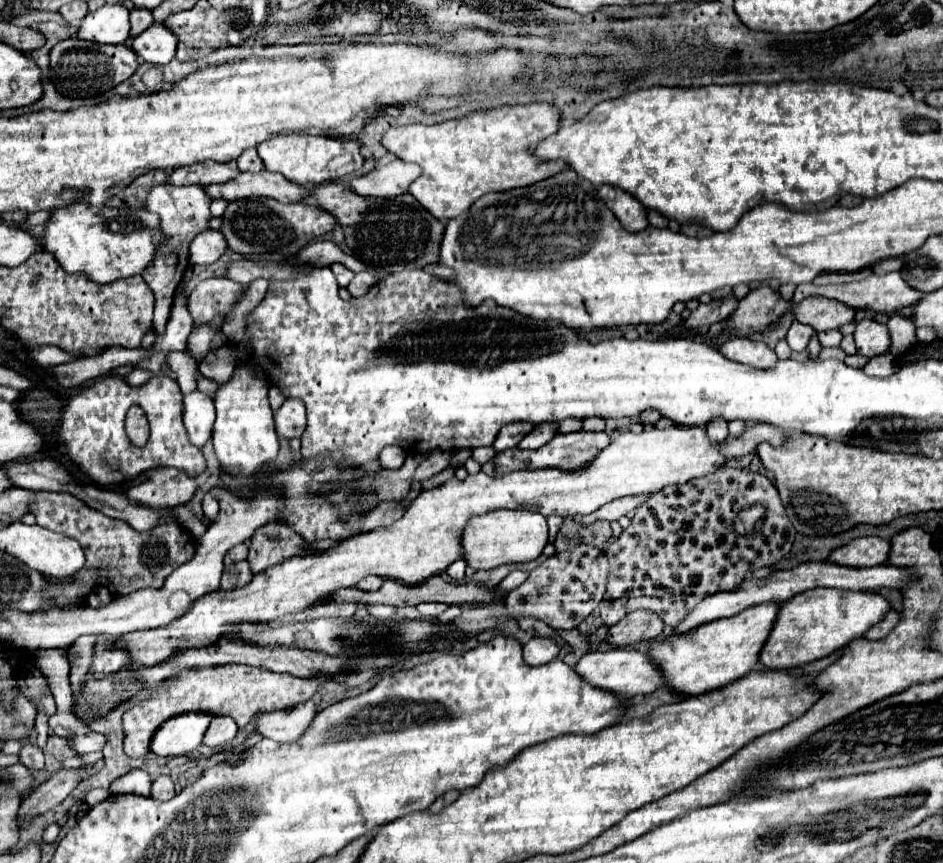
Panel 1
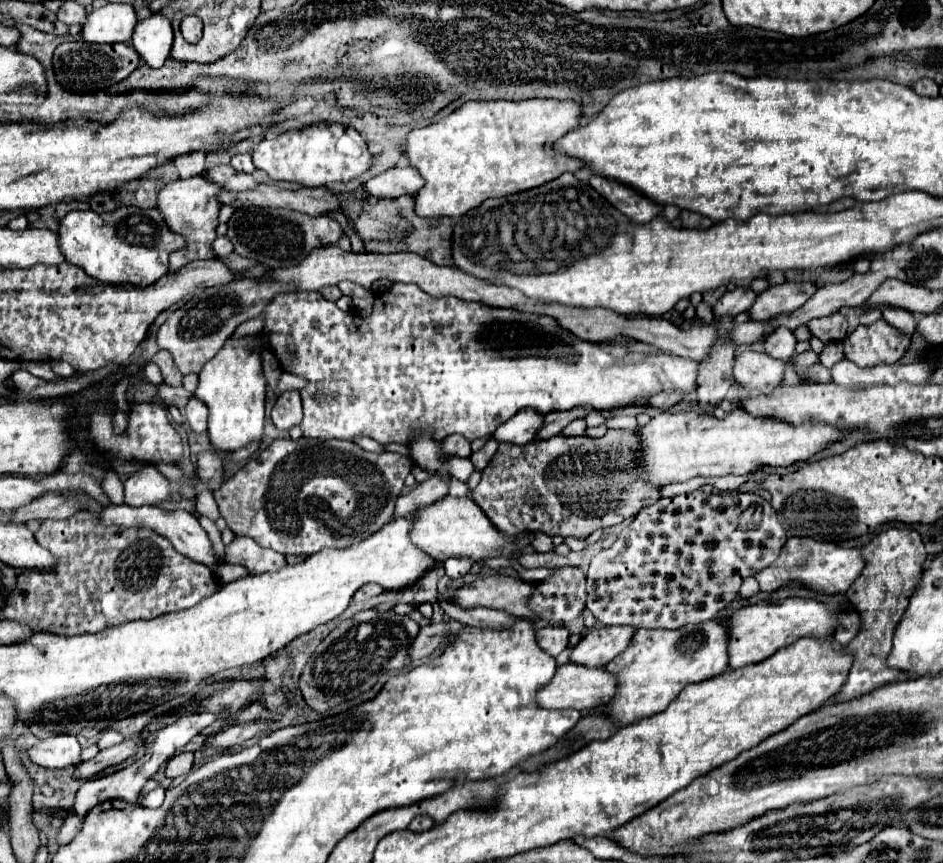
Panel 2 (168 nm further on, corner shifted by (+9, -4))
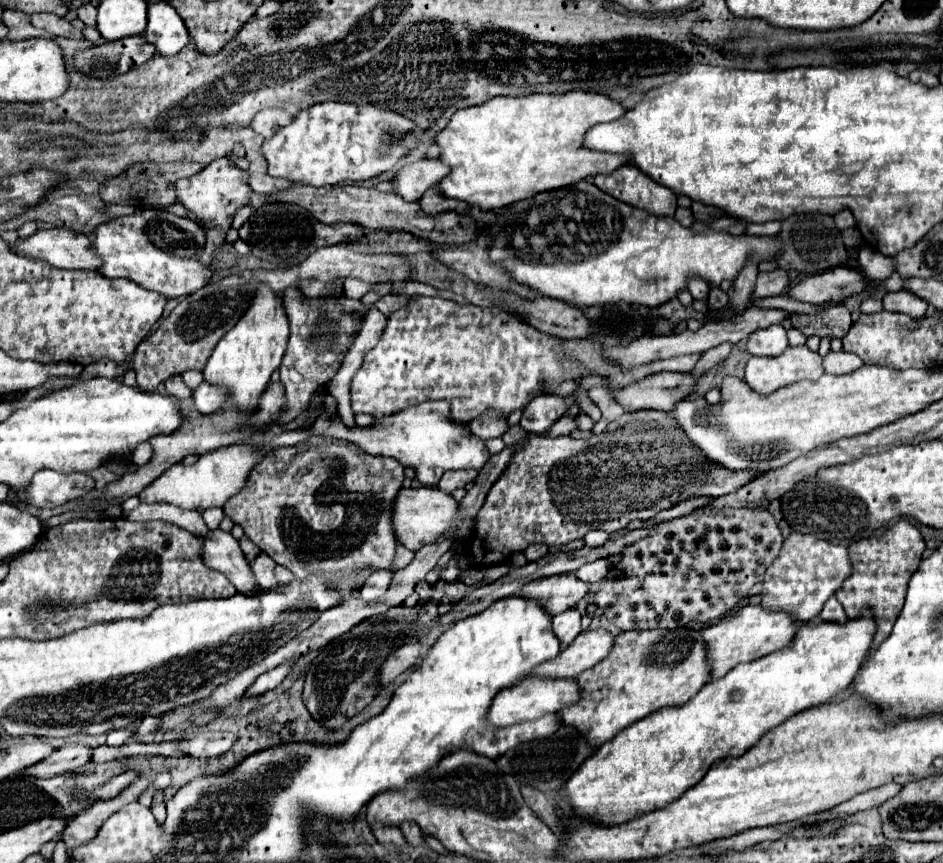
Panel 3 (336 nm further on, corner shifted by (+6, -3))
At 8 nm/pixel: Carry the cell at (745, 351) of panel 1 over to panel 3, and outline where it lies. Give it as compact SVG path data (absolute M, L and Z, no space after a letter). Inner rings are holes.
M788 346L784 354L774 358L750 358L744 380L756 392L768 394L792 382L818 380L822 374L822 356L818 352L810 352L806 346Z

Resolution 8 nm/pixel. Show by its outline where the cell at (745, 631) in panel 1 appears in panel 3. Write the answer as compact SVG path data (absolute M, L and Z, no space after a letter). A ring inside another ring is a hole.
M676 628L676 630L620 632L614 638L614 646L610 654L588 672L582 672L580 676L574 678L580 688L580 700L560 710L560 718L564 724L574 726L588 740L590 746L600 748L604 742L612 740L612 736L616 736L620 730L646 718L648 714L654 714L662 708L686 704L704 686L704 682L708 682L708 678L710 678L710 668L706 662L706 644L698 630Z

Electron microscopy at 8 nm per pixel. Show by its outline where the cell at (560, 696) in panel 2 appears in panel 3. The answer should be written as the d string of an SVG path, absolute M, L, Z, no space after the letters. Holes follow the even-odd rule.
M528 676L528 678L522 678L520 682L512 684L510 688L504 688L504 692L500 690L496 694L496 698L490 704L486 722L492 724L494 728L506 728L510 724L536 720L536 718L542 718L546 714L558 714L560 708L574 704L576 700L580 700L580 688L576 688L576 682L572 678L550 680L550 678Z

